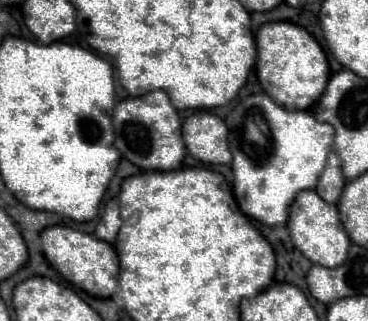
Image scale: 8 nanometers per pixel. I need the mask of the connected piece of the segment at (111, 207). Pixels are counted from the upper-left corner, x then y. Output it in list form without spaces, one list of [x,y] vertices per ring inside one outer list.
[[[113,199],[105,205],[103,209],[103,215],[97,223],[97,229],[95,229],[95,235],[107,243],[113,243],[117,239],[117,233],[119,233],[119,227],[123,225],[123,219],[119,215],[119,203]]]

